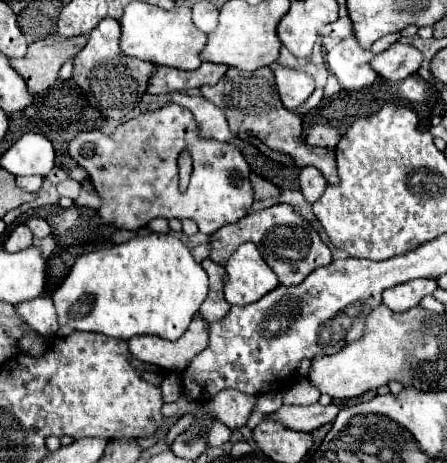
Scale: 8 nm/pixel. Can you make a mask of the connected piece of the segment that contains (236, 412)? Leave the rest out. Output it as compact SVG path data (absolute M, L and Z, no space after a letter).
M224 389L204 407L226 427L240 429L246 425L254 405L256 405L256 395L242 395L240 391Z

